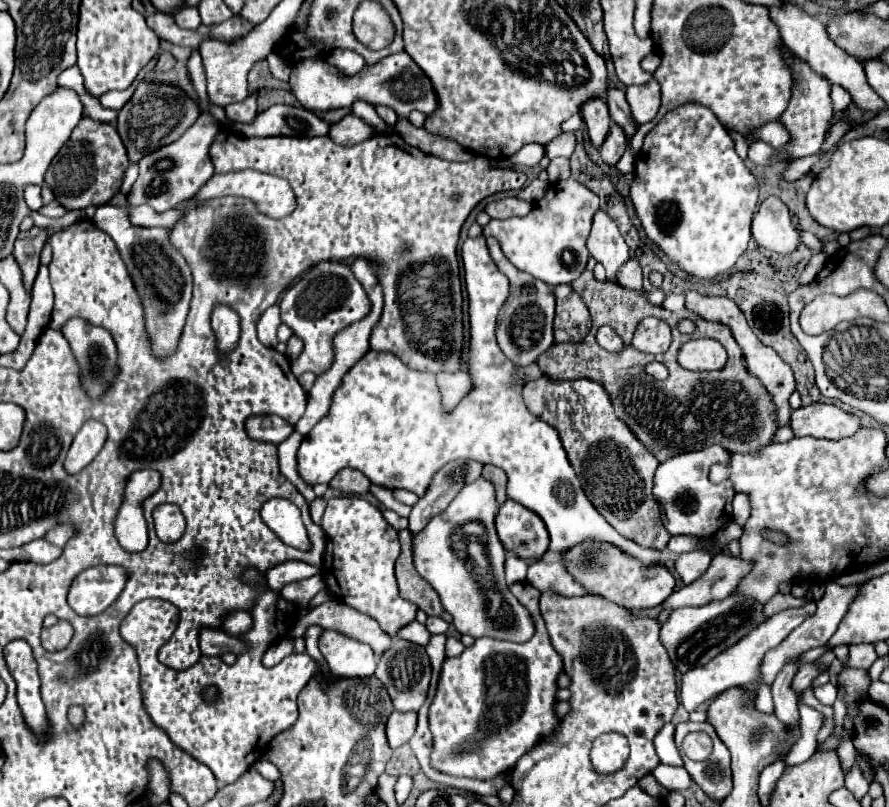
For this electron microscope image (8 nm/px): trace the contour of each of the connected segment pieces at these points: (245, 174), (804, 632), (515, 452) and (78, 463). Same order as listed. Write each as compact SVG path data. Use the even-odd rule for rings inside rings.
M237 170L237 172L229 172L229 174L213 174L201 188L199 192L193 196L193 200L197 204L203 204L207 200L213 198L225 198L225 196L237 196L237 198L247 198L253 200L257 210L269 218L285 218L289 216L297 202L295 202L295 194L289 186L289 182L285 178L277 178L277 176L269 176L257 170Z
M827 582L827 588L825 588L825 594L823 598L817 602L817 612L813 616L809 616L809 620L805 620L801 626L797 626L777 648L769 650L765 654L765 660L763 660L763 666L761 666L761 676L767 684L773 684L777 672L783 668L783 664L789 660L789 658L795 658L815 646L825 646L829 642L829 638L833 636L833 632L837 630L841 618L845 616L845 612L849 610L849 602L853 602L853 596L857 596L857 588L859 584L851 584L851 586L839 586L835 582Z
M481 234L481 236L477 236L477 238L467 238L465 244L463 244L463 248L461 248L461 258L463 258L463 268L465 268L465 284L467 284L467 292L469 292L469 322L471 322L469 372L471 372L471 380L473 380L473 390L459 402L459 406L457 406L451 414L445 414L445 412L443 412L443 406L441 406L441 394L439 394L439 388L437 388L437 382L435 382L433 374L411 370L411 368L405 366L395 354L369 350L369 352L345 374L343 384L339 386L339 390L337 390L335 396L333 396L333 404L331 404L329 414L305 436L305 440L303 440L301 448L299 448L299 456L297 456L297 460L299 460L299 474L301 474L311 486L315 486L315 484L319 484L319 482L329 484L331 478L333 478L339 470L343 470L343 468L355 468L355 470L361 470L361 472L371 480L371 484L385 486L385 488L391 488L391 490L395 490L395 488L405 488L405 490L409 490L409 492L415 492L415 494L421 498L421 496L425 494L425 490L429 488L433 474L439 472L449 460L459 460L459 458L463 458L463 460L477 460L477 462L483 462L483 464L499 466L499 468L503 468L503 470L507 472L507 476L509 476L507 496L509 496L511 500L517 500L517 502L523 504L525 508L533 510L533 512L545 522L545 526L547 526L547 530L549 530L549 536L551 536L551 550L553 550L553 552L563 554L563 552L567 552L569 548L573 548L575 544L579 544L579 542L583 542L583 540L597 540L597 542L609 542L609 544L621 548L621 552L633 556L635 560L641 560L641 564L647 564L647 566L651 566L651 564L663 564L663 562L667 560L667 556L665 556L663 552L653 550L653 548L643 548L643 546L639 546L637 542L619 536L619 532L593 508L593 504L589 502L589 498L585 496L585 492L583 492L583 488L581 488L581 482L579 482L579 478L577 478L573 466L571 466L569 460L567 460L567 454L565 454L565 450L563 450L563 444L561 444L561 440L559 440L557 430L555 430L553 426L545 424L541 418L533 416L533 414L525 408L525 402L523 402L523 396L521 396L521 390L523 390L523 384L525 384L525 382L523 382L523 374L517 372L515 364L513 364L509 358L505 358L505 354L501 352L501 348L499 348L497 342L495 342L495 320L497 320L497 312L501 310L503 302L507 300L507 294L509 294L509 280L507 280L507 276L497 268L497 264L493 262L493 258L491 258L491 254L489 254L489 248L487 248L487 244L485 244L485 236Z
M87 420L73 438L73 444L65 458L65 470L71 474L81 472L99 454L107 440L107 428L97 420Z

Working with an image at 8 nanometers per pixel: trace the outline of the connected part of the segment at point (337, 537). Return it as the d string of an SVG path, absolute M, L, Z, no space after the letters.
M355 496L331 498L321 518L321 528L327 536L327 556L321 566L321 578L335 598L375 618L391 636L415 620L417 606L399 596L395 582L393 566L399 556L397 532L385 522L377 506Z

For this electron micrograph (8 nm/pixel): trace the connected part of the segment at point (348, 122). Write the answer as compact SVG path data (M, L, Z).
M347 114L337 124L331 124L329 138L333 142L337 142L337 144L351 146L351 144L357 144L361 140L367 140L369 136L375 136L375 134L377 134L377 130L373 126L369 126L367 122L363 122L355 114Z

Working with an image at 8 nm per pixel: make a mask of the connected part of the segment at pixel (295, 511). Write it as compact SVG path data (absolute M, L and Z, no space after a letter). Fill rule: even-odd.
M271 498L269 502L265 502L263 510L261 510L263 522L289 546L299 548L309 552L309 538L307 538L307 530L301 522L301 512L299 508L283 498Z

